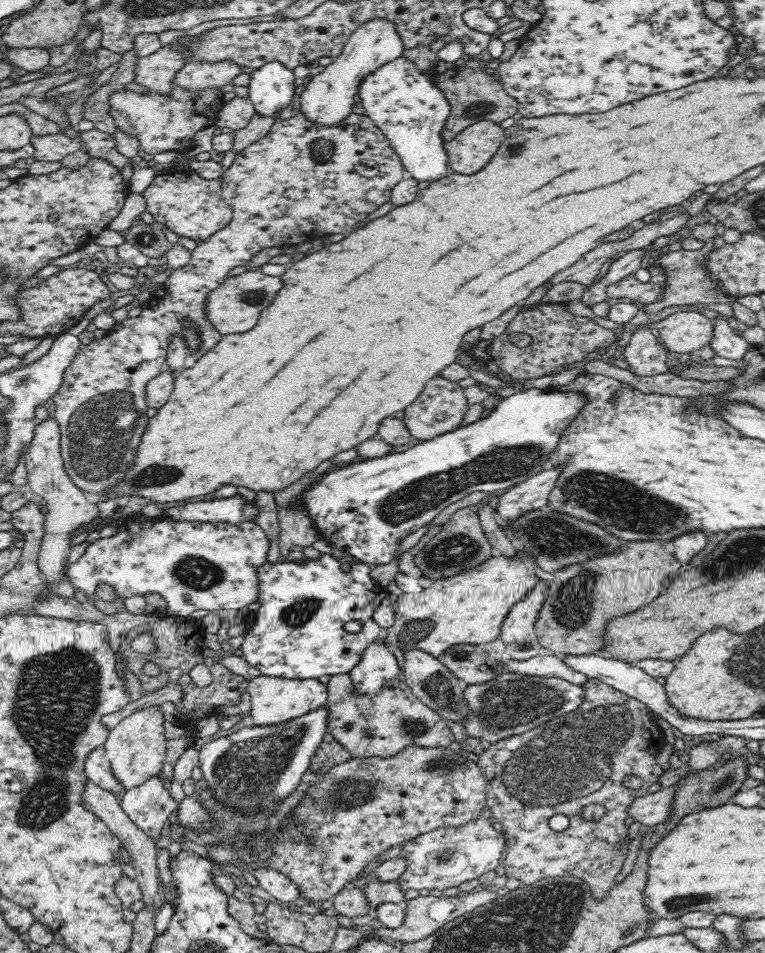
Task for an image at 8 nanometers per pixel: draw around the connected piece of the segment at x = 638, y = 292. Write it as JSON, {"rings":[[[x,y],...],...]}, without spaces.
{"rings":[[[657,263],[646,266],[651,274],[649,282],[640,283],[634,275],[628,275],[606,287],[606,296],[610,303],[626,298],[629,303],[639,306],[652,304],[663,297],[663,288],[667,285],[667,274]]]}

